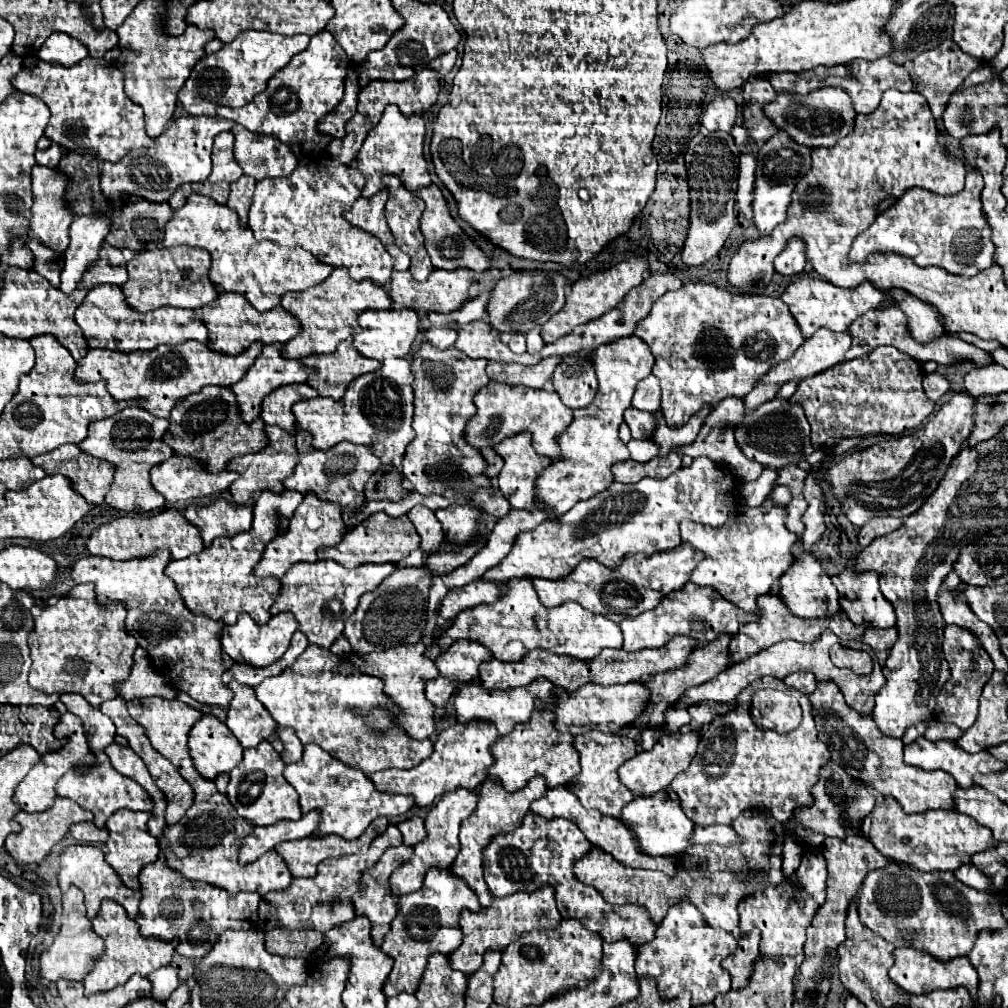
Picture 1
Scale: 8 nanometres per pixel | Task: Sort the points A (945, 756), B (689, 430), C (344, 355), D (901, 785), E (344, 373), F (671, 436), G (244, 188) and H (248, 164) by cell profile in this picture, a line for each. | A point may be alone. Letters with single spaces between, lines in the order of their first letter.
A
B F
C E
D
G
H

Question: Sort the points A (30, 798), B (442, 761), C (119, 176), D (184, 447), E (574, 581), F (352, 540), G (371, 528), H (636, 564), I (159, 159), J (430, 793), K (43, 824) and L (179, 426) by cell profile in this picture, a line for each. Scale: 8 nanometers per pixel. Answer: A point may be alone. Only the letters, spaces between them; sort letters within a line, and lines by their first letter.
A
B J
C I
D L
E H
F G
K

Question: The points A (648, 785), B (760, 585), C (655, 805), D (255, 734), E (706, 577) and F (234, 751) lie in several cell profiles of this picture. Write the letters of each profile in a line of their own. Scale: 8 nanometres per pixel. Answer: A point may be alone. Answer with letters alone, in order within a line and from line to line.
A
B E
C
D
F

